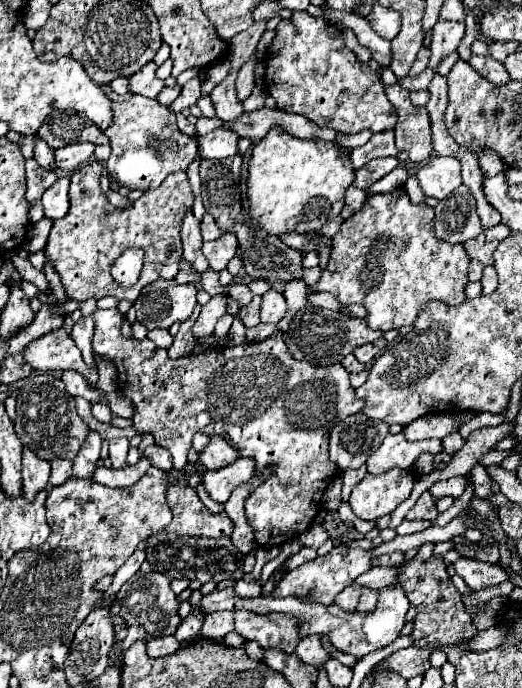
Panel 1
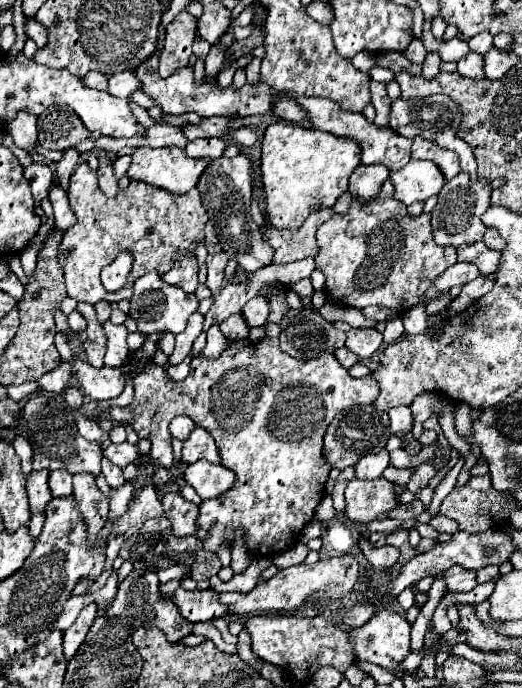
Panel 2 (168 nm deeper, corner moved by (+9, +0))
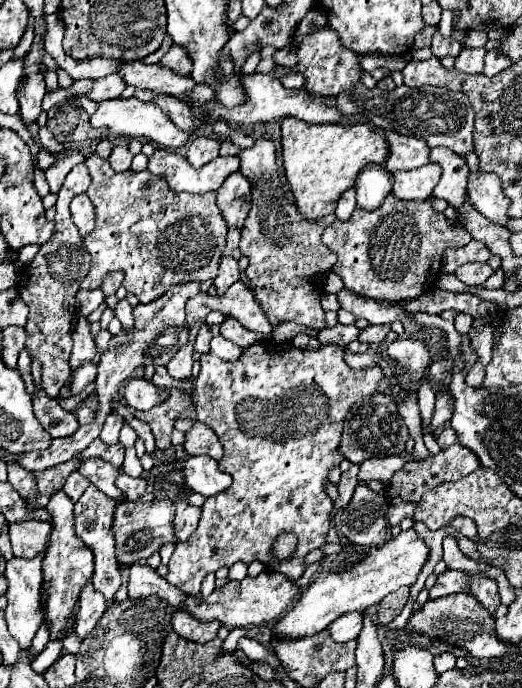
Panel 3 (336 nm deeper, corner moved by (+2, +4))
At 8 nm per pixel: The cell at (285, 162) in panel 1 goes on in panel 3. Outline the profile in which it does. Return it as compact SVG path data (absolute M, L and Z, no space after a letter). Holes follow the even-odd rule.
M298 118L282 122L282 154L290 188L298 210L308 220L334 214L342 194L354 186L358 172L366 164L384 164L390 150L386 136L366 122L350 124L306 124Z

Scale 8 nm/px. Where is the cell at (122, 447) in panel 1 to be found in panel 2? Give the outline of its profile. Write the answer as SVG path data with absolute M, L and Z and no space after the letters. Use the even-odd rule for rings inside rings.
M103 456L103 460L101 460L101 472L103 472L103 476L107 478L107 484L109 484L109 486L117 488L117 486L125 484L125 478L121 476L121 474L123 474L121 468L119 468L119 466L113 466L113 462L109 462L109 458L105 458L105 456Z

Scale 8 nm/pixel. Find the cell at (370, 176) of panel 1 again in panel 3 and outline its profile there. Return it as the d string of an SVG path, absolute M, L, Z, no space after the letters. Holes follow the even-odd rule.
M368 164L358 174L356 180L356 194L358 194L358 208L362 210L376 210L380 202L392 188L392 174L382 164Z

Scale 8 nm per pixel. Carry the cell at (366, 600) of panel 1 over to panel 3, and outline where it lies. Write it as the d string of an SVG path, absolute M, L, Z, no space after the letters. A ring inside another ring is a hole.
M350 612L350 614L344 614L340 618L336 618L330 626L328 626L328 632L330 632L330 638L334 642L348 642L348 640L354 640L362 630L362 614L360 612Z

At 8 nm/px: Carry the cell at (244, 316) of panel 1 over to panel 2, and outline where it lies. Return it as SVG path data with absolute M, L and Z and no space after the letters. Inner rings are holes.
M233 314L229 320L221 322L221 332L227 336L227 338L249 338L249 326L243 318L243 314Z

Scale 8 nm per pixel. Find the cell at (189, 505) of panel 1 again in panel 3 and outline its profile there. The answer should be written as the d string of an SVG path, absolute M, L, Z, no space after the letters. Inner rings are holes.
M186 500L176 504L176 518L174 518L174 536L178 542L186 542L190 534L196 530L200 520L200 508L190 506Z

